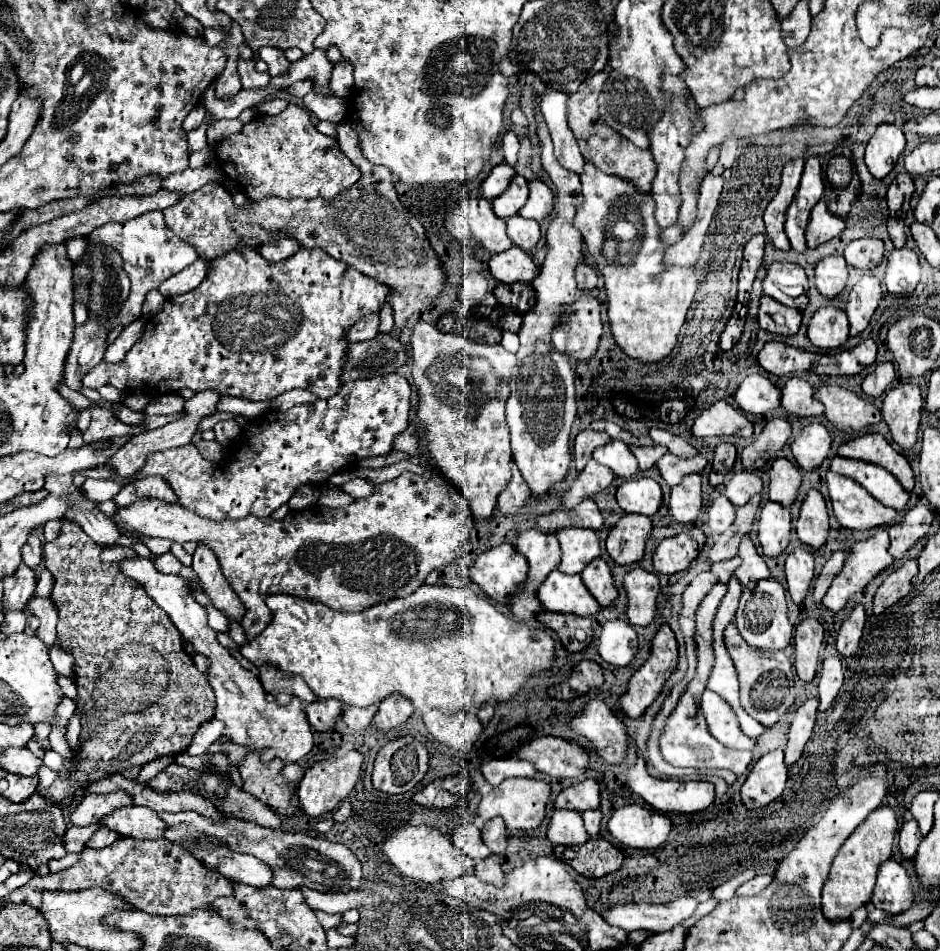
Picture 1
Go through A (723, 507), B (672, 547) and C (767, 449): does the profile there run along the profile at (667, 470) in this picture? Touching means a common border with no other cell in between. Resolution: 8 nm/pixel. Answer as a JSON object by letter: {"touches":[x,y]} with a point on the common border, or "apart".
{"A":"apart","B":"apart","C":"apart"}

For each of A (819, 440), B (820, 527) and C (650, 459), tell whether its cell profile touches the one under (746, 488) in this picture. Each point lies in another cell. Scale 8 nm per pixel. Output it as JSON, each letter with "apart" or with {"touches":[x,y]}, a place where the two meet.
{"A":"apart","B":"apart","C":"apart"}

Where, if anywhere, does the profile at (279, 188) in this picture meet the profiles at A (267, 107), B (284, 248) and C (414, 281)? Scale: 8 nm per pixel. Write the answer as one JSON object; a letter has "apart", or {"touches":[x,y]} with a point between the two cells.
{"A":{"touches":[273,114]},"B":"apart","C":{"touches":[318,197]}}

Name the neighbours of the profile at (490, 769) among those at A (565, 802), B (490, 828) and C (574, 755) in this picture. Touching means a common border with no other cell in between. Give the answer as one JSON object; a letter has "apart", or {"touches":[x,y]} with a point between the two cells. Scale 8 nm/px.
{"A":"apart","B":"apart","C":{"touches":[532,765]}}

